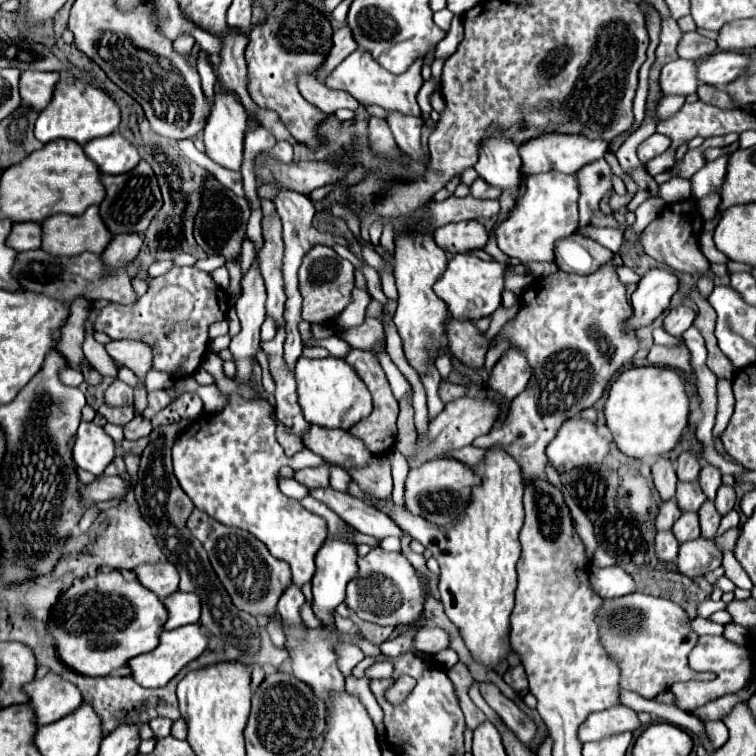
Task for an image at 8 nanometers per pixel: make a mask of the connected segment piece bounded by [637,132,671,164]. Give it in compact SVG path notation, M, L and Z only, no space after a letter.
M651 134L649 138L645 138L641 144L639 144L639 148L637 148L637 154L639 154L639 160L643 162L643 164L647 164L651 158L655 158L655 156L659 156L661 152L665 152L667 148L671 146L671 140L667 138L667 136L663 136L663 134Z

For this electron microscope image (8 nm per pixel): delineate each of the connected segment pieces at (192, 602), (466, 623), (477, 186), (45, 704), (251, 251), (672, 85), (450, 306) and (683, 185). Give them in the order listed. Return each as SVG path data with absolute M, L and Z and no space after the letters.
M173 592L163 600L167 608L167 622L163 624L163 630L173 630L185 624L195 624L201 616L201 604L199 596L193 596L193 592Z
M487 448L485 450L485 462L471 466L473 472L481 478L481 486L475 486L471 490L471 502L467 508L459 514L459 520L447 524L447 526L435 526L419 516L413 516L405 506L397 508L393 506L393 520L403 530L407 530L415 540L419 540L425 548L433 552L433 558L441 566L441 580L439 580L439 592L441 602L445 606L445 614L449 620L461 630L463 642L467 650L471 652L473 660L495 668L499 660L507 660L509 654L509 614L513 610L513 596L517 588L517 572L515 564L521 556L521 544L519 544L519 530L523 526L523 476L521 468L515 462L513 456L507 456L503 448Z
M477 178L477 180L471 184L471 194L477 196L477 198L499 198L499 196L501 196L499 188L489 188L489 184L483 182L481 178Z
M51 672L41 680L25 684L23 692L29 696L29 706L37 726L61 720L63 716L75 712L83 702L81 692L71 682Z
M247 237L242 245L241 254L241 273L245 274L249 267L252 265L254 258L256 256L255 248L251 240Z
M675 60L663 66L661 70L661 90L665 96L669 94L693 94L699 88L697 78L697 62L693 60Z
M455 254L449 258L445 272L435 282L435 294L447 304L447 310L457 320L479 320L491 316L501 306L503 270L499 262L485 262L473 254Z
M671 178L665 184L659 184L659 198L663 198L667 204L685 200L691 196L691 182L685 178Z

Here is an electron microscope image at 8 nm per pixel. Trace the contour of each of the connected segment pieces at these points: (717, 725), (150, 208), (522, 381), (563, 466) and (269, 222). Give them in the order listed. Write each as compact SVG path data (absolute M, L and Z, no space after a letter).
M709 720L705 722L705 732L711 740L711 744L717 748L721 748L727 742L727 726L721 720Z
M141 160L131 172L123 176L101 176L101 184L105 186L105 198L99 204L99 216L109 228L109 232L115 234L125 234L125 232L137 232L143 234L153 220L153 216L161 208L161 192L157 186L157 178L151 170L151 166Z
M509 348L499 362L493 366L489 376L489 386L507 400L513 400L519 392L527 388L531 378L531 366L519 348Z
M571 418L567 420L555 440L547 446L549 464L559 472L569 472L579 466L591 466L603 462L609 454L609 442L597 436L593 422Z
M277 214L261 218L263 228L263 248L259 250L259 268L267 288L267 314L281 322L285 292L283 292L283 240L281 240L281 220Z

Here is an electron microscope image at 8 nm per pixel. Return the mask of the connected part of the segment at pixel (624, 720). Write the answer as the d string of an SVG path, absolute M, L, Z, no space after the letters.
M617 704L615 708L593 712L587 716L587 720L579 726L579 740L589 742L589 740L601 740L609 734L617 734L623 730L635 730L639 728L641 722L637 718L637 712Z

